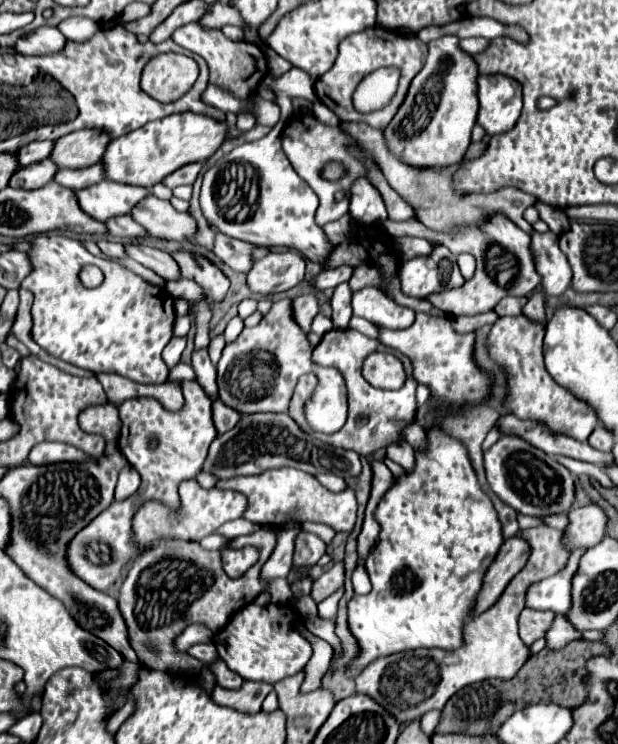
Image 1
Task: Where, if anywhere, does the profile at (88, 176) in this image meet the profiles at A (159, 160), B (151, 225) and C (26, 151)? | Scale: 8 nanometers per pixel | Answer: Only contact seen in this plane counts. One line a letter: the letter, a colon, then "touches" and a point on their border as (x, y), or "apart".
A: touches (102, 170)
B: apart
C: apart

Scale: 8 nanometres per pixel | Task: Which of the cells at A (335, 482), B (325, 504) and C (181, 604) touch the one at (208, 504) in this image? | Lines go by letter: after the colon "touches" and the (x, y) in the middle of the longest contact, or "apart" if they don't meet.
A: apart
B: touches (239, 493)
C: touches (170, 535)

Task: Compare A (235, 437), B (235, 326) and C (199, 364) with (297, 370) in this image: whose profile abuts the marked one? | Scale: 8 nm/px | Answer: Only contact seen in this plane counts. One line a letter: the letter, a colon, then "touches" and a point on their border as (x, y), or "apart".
A: touches (264, 412)
B: touches (237, 337)
C: touches (216, 382)

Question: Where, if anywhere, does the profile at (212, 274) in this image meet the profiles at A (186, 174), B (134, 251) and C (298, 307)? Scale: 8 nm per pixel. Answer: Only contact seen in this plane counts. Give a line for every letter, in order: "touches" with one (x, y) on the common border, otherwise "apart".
A: apart
B: touches (177, 264)
C: apart

